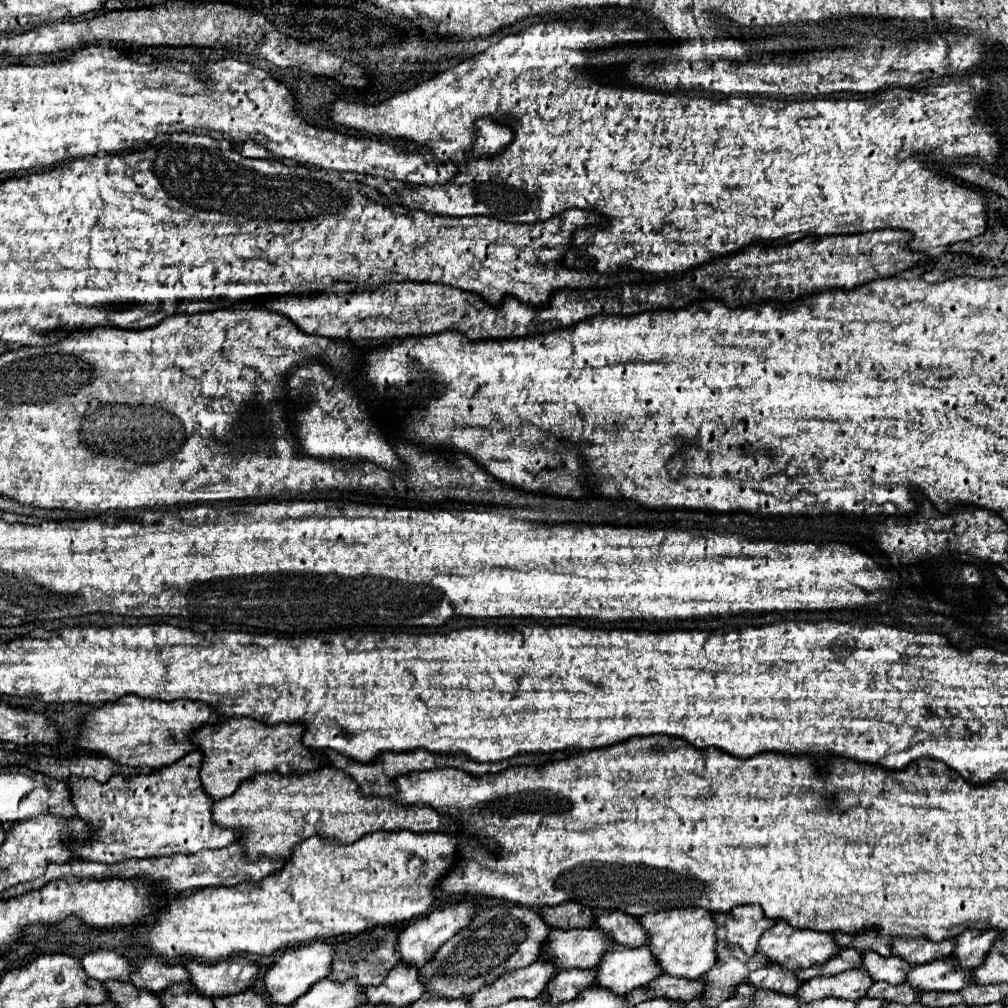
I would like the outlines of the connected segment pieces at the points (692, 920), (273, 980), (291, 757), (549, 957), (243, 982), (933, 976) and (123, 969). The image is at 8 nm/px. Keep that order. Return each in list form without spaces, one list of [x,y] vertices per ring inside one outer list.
[[[670,909],[658,913],[646,913],[638,917],[638,923],[648,933],[648,949],[652,951],[662,973],[684,979],[698,979],[712,965],[716,965],[716,923],[704,909]]]
[[[310,943],[302,947],[288,949],[264,975],[264,987],[276,1005],[292,1005],[298,997],[302,997],[316,981],[328,977],[328,961],[332,961],[332,945],[330,943]]]
[[[232,717],[216,725],[204,725],[194,733],[196,747],[204,753],[202,783],[212,799],[230,797],[242,781],[252,779],[258,773],[308,773],[326,765],[326,753],[322,749],[308,749],[302,743],[302,723],[266,725],[252,717]]]
[[[552,929],[540,949],[540,959],[554,963],[558,969],[594,969],[604,955],[604,949],[608,949],[608,941],[596,933],[596,929]]]
[[[236,957],[216,963],[190,959],[184,969],[190,973],[190,985],[204,997],[214,997],[216,993],[240,993],[248,989],[258,975],[254,963],[240,963]]]
[[[946,957],[934,963],[914,965],[906,975],[906,983],[916,991],[960,991],[968,985],[968,971],[956,969]]]
[[[98,949],[94,953],[86,953],[80,957],[80,965],[86,971],[88,977],[98,979],[98,981],[130,981],[130,973],[134,971],[132,963],[108,949]]]

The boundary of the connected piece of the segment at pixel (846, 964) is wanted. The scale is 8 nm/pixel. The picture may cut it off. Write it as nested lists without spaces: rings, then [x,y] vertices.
[[[842,949],[838,955],[830,957],[822,965],[812,965],[808,969],[796,971],[796,977],[800,981],[808,981],[816,975],[836,975],[836,973],[842,973],[848,969],[856,969],[860,963],[862,963],[862,959],[860,959],[860,953],[856,953],[856,949]]]

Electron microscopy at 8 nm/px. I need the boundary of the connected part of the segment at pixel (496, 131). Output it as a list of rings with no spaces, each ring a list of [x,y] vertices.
[[[480,117],[474,127],[476,127],[474,129],[476,139],[474,139],[474,145],[472,145],[472,151],[470,151],[474,157],[498,155],[514,139],[512,127],[508,127],[506,123],[500,123],[492,117]]]

